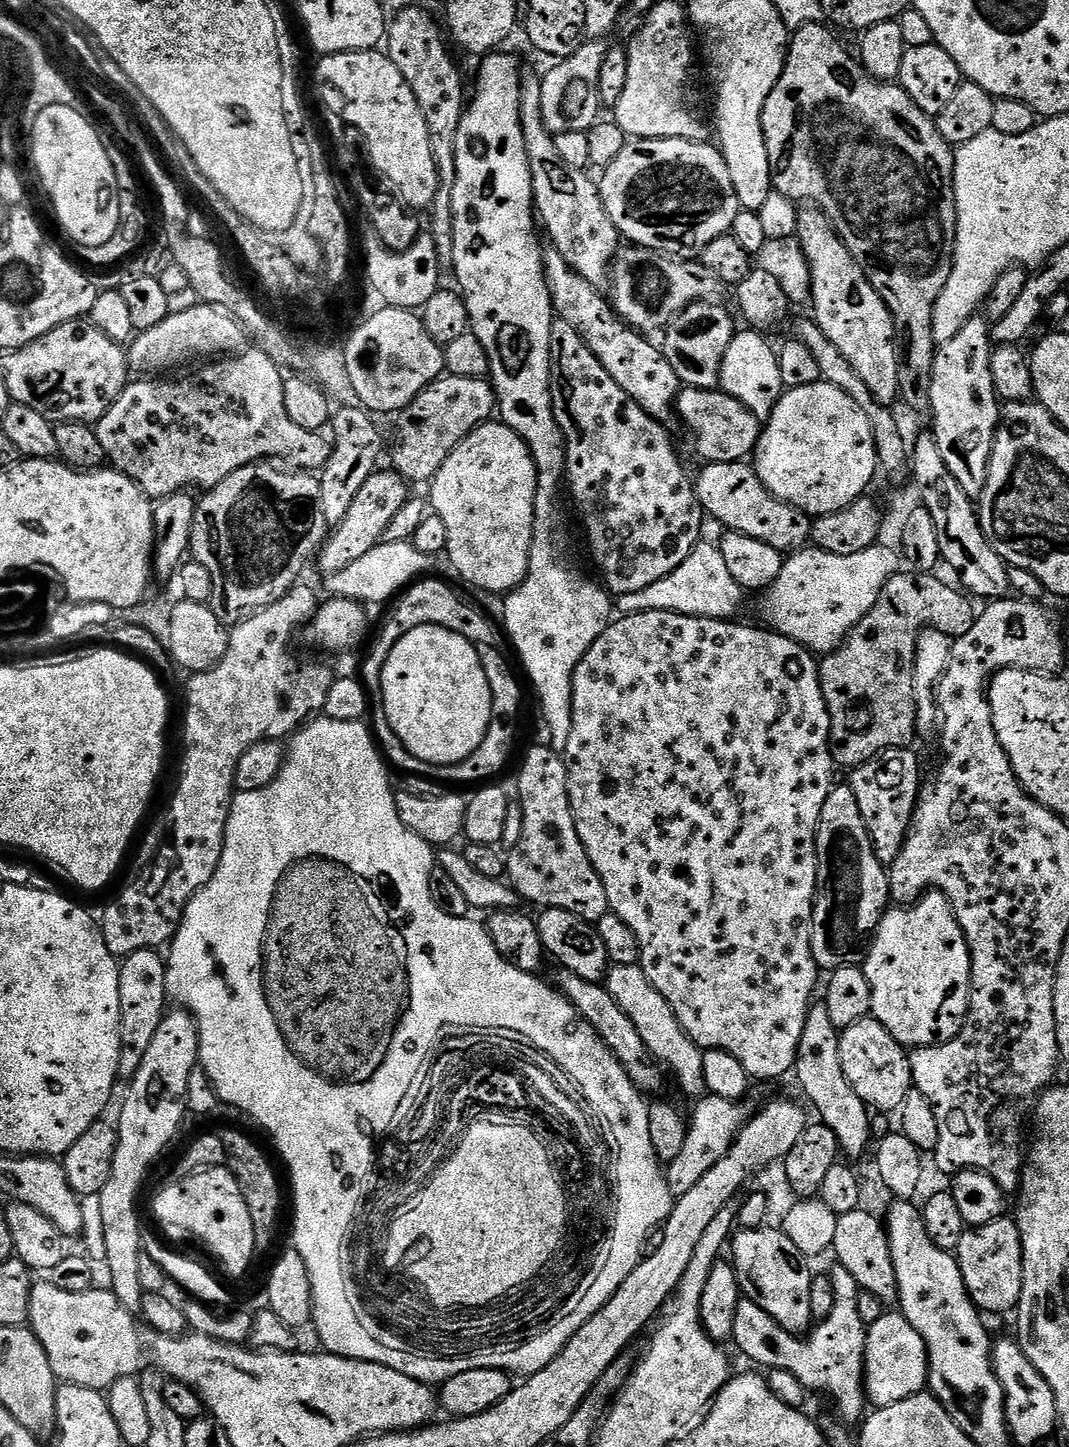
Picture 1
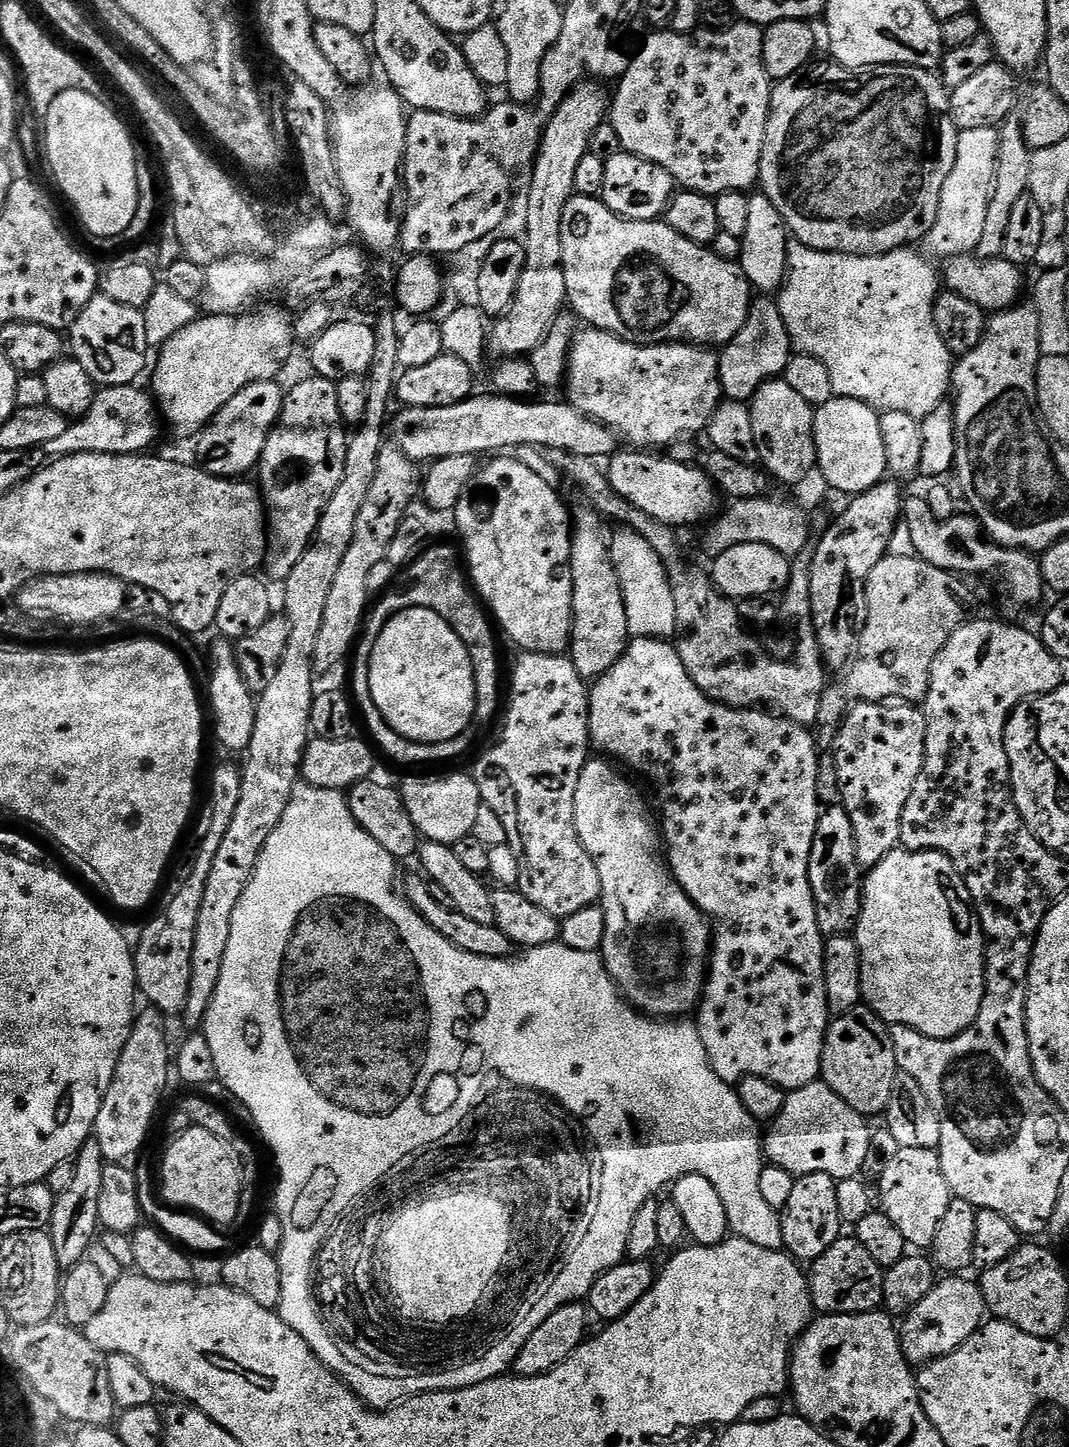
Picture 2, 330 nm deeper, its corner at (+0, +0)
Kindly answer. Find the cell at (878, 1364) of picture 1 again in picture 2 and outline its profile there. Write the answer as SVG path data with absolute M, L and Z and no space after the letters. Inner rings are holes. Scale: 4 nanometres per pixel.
M956 1274L941 1279L930 1290L930 1294L926 1294L926 1298L922 1298L922 1302L918 1302L918 1306L914 1306L914 1310L903 1317L898 1328L900 1349L904 1351L909 1364L923 1366L940 1356L948 1356L958 1350L958 1346L965 1344L985 1323L986 1309L980 1285L964 1279L968 1278Z

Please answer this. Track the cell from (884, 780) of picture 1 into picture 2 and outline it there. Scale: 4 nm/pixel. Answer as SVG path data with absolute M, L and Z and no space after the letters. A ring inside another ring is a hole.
M861 702L853 704L844 715L844 723L836 734L830 755L836 759L836 784L840 787L839 803L850 814L850 826L854 826L854 850L861 869L870 870L886 858L886 854L895 852L900 844L900 831L902 830L902 810L906 810L906 802L910 802L910 790L914 790L914 782L918 782L918 774L924 770L924 743L926 742L926 718L923 707L907 702Z

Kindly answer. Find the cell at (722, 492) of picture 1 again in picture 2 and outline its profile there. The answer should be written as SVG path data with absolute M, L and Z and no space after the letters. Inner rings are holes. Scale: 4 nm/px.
M648 450L628 451L632 452L617 451L606 464L610 486L614 486L626 502L638 506L638 510L646 510L646 514L658 522L673 526L696 524L717 511L718 489L703 468L683 460L673 460L668 454L653 454Z

